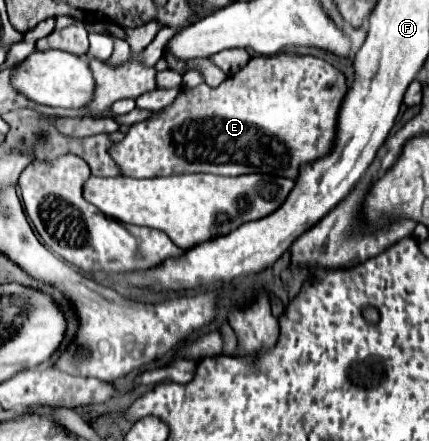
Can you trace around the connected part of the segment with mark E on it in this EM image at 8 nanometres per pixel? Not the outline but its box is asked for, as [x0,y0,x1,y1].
[111,53,349,179]

